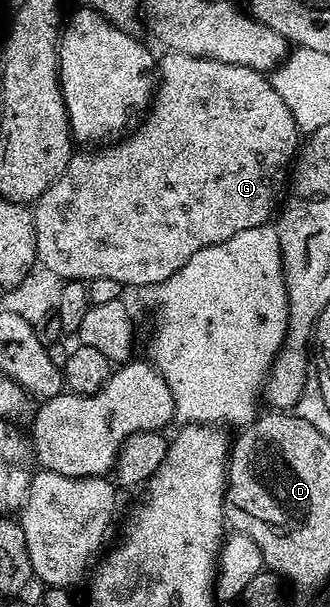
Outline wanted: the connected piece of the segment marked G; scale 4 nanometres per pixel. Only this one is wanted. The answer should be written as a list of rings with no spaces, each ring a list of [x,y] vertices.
[[[166,50],[163,53],[156,64],[156,91],[141,123],[129,134],[105,146],[75,151],[62,177],[33,205],[38,260],[41,267],[52,270],[57,276],[61,276],[63,281],[89,282],[96,278],[110,278],[123,286],[131,284],[134,288],[149,289],[150,285],[164,282],[173,272],[180,270],[180,266],[184,266],[184,262],[188,262],[188,258],[196,254],[196,250],[204,246],[212,246],[216,242],[224,242],[240,230],[252,230],[252,226],[267,223],[279,207],[280,197],[288,184],[288,173],[295,163],[296,153],[300,148],[300,139],[298,140],[300,129],[294,120],[292,110],[288,110],[284,98],[276,94],[273,83],[263,73],[252,70],[248,66],[236,66],[207,56],[193,56],[183,52]]]

